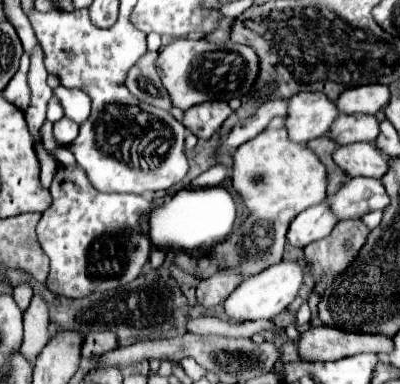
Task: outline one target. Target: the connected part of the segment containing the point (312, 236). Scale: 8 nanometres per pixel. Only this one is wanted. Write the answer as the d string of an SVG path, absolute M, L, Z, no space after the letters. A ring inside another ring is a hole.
M325 199L313 207L305 209L291 221L287 239L295 247L305 247L317 239L327 237L337 221L339 219L335 217L335 213L331 213L331 207L327 205L327 199Z

